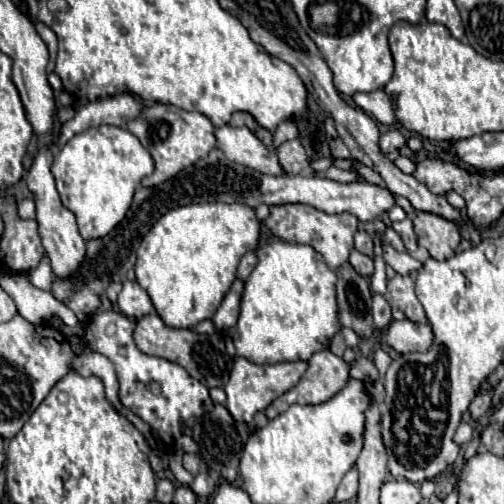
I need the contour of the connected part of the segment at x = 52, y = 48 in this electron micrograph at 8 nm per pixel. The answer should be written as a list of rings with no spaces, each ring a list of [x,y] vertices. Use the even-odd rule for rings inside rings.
[[[36,24],[36,30],[38,30],[38,34],[40,34],[40,38],[46,42],[46,46],[48,46],[48,52],[50,52],[50,60],[48,60],[48,72],[54,72],[54,62],[56,62],[56,50],[58,50],[58,46],[56,46],[56,34],[48,28],[48,26],[44,26],[44,24]]]

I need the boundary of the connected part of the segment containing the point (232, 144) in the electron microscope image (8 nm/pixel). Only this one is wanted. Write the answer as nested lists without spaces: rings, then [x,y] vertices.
[[[222,126],[216,130],[218,148],[226,154],[228,160],[254,168],[262,174],[286,174],[278,162],[274,150],[266,148],[248,128],[232,128]]]

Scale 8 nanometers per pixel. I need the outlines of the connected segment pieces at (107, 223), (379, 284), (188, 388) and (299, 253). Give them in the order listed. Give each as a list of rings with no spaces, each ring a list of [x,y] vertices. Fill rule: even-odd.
[[[98,126],[76,134],[56,152],[52,164],[62,204],[74,212],[84,240],[102,238],[124,220],[134,190],[144,176],[152,174],[152,170],[154,160],[150,152],[132,132],[120,126]]]
[[[376,234],[374,236],[374,244],[376,244],[376,256],[374,256],[374,266],[376,266],[376,272],[372,274],[372,282],[370,282],[370,288],[372,288],[372,292],[376,292],[376,294],[384,294],[386,292],[386,272],[384,272],[384,260],[382,260],[382,246],[380,246],[380,242],[382,242],[382,234]]]
[[[108,310],[94,314],[90,318],[90,322],[86,324],[84,340],[94,352],[104,354],[116,366],[116,374],[120,380],[120,402],[128,410],[138,414],[144,422],[148,422],[152,430],[160,434],[166,446],[172,446],[174,438],[182,436],[180,430],[182,422],[192,426],[196,418],[204,416],[204,412],[212,408],[208,388],[198,380],[194,380],[180,364],[140,352],[134,344],[132,332],[134,332],[132,318],[122,316],[116,310]]]
[[[272,236],[268,244],[258,248],[258,264],[244,284],[240,318],[236,322],[236,330],[230,330],[232,344],[227,344],[228,354],[234,360],[242,357],[254,364],[308,360],[314,352],[326,350],[338,330],[340,320],[336,306],[336,274],[324,264],[324,258],[312,246],[286,244]]]

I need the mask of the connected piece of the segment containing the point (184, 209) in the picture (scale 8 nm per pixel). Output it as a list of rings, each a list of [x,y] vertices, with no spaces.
[[[190,204],[170,210],[142,238],[136,280],[170,328],[192,328],[208,320],[236,280],[240,258],[258,246],[260,220],[248,204]]]

